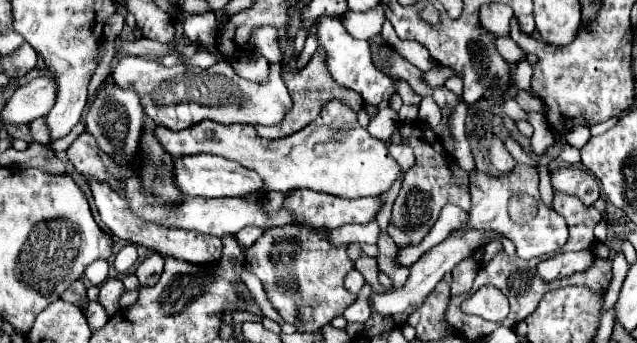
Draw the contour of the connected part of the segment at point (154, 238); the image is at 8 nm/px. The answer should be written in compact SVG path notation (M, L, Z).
M91 179L89 187L95 197L95 205L99 209L101 221L111 229L111 233L115 237L129 241L129 243L139 243L161 255L173 255L173 257L179 257L179 259L191 261L191 263L207 263L207 261L215 261L215 257L219 257L219 249L221 249L219 237L205 235L205 233L191 233L191 231L183 231L183 229L163 229L161 225L141 223L137 217L131 217L131 213L127 213L127 203L123 203L123 197L117 191L113 191L107 181Z

